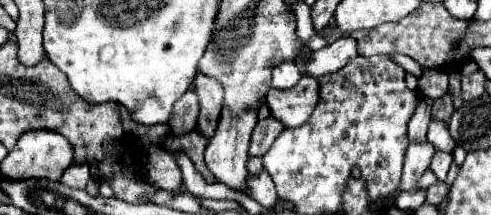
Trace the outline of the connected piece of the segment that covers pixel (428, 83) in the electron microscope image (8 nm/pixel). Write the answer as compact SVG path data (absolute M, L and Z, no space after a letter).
M424 69L418 78L418 87L422 94L433 100L443 97L448 92L448 75L443 69Z

